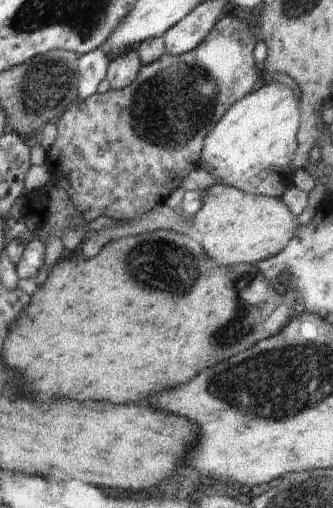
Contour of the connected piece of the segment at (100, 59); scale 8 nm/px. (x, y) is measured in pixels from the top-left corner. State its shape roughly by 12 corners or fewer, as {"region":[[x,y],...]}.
{"region":[[98,47],[80,60],[79,98],[107,78],[112,54]]}

